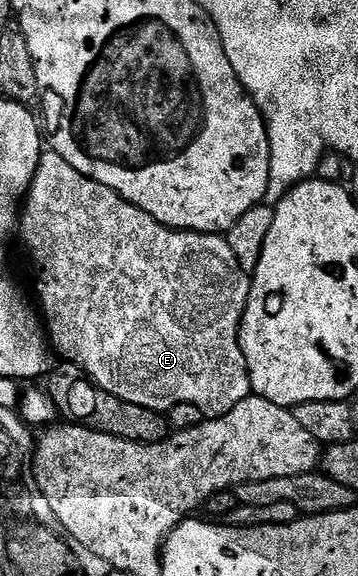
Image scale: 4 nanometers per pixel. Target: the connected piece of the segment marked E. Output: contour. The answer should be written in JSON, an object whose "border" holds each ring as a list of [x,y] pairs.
{"border":[[[44,150],[37,173],[27,190],[27,197],[21,207],[21,222],[18,234],[23,235],[23,247],[31,258],[31,267],[35,270],[35,291],[39,294],[38,310],[45,324],[45,335],[50,346],[60,356],[60,360],[76,363],[80,372],[103,391],[113,393],[113,397],[121,397],[121,401],[129,401],[133,405],[145,405],[145,409],[164,413],[184,403],[197,405],[207,419],[216,419],[233,405],[245,401],[252,394],[251,378],[243,350],[239,344],[239,330],[243,324],[243,314],[251,292],[251,275],[241,269],[241,261],[228,245],[223,235],[202,235],[200,231],[176,231],[174,227],[161,225],[149,213],[137,209],[129,201],[125,201],[113,189],[77,173],[69,161],[61,157],[61,153]]]}

